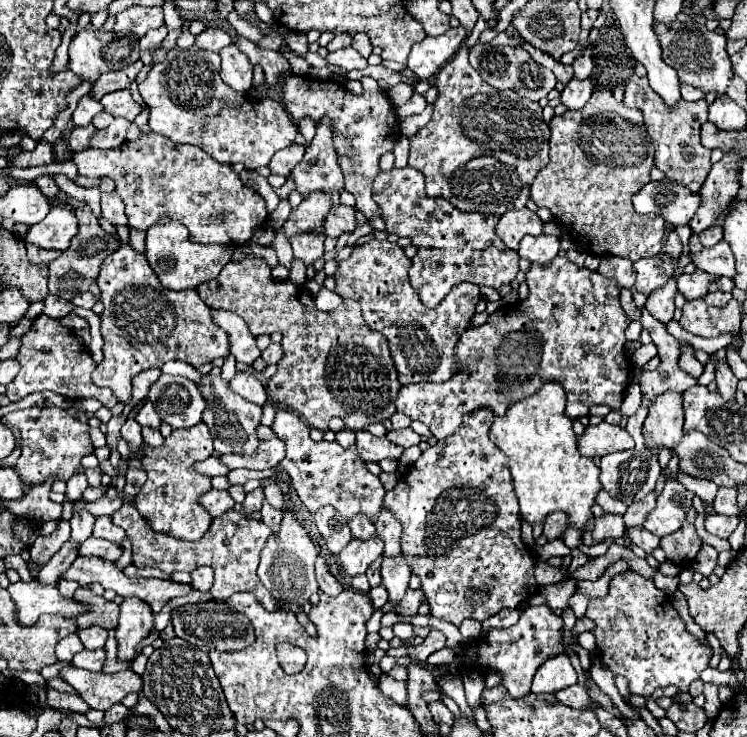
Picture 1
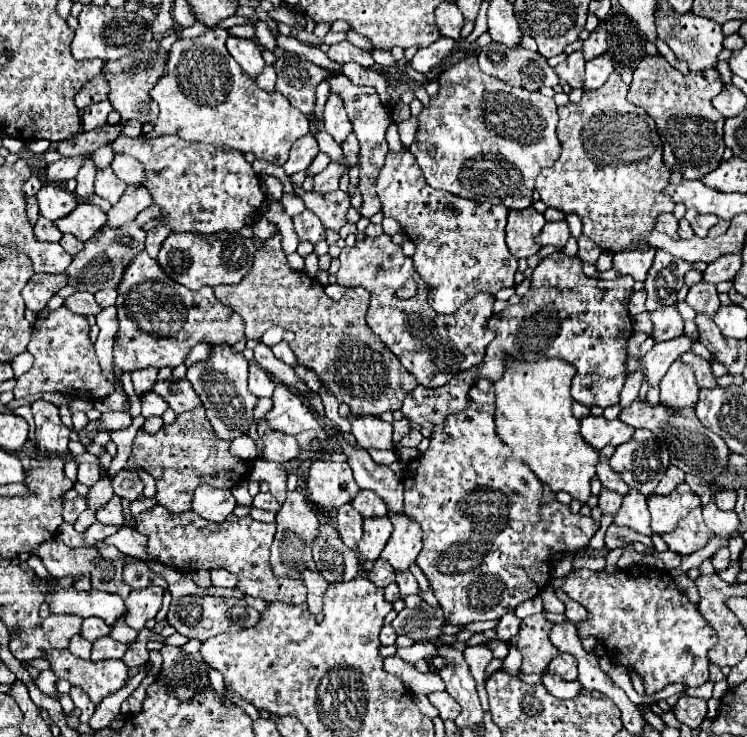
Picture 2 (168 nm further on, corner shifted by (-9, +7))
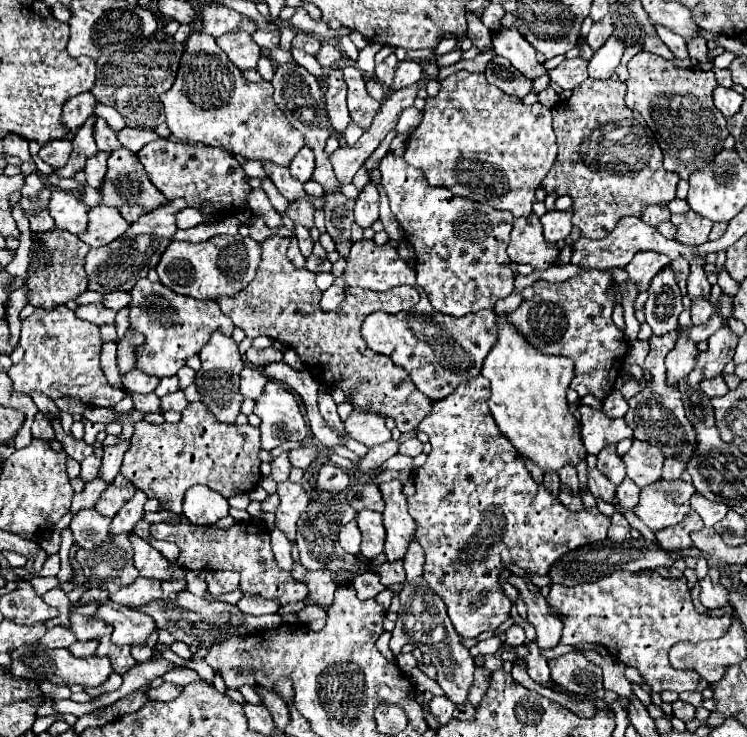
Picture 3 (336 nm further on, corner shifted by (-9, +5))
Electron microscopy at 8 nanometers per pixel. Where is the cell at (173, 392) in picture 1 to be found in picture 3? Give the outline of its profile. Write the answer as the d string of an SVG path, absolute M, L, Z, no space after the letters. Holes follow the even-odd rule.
M175 391L175 393L169 393L165 397L161 397L161 413L167 411L167 409L173 409L173 411L183 411L187 407L187 399L183 395L183 391Z

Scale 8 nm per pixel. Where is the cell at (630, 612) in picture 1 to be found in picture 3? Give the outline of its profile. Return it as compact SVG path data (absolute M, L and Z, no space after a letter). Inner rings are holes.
M615 571L615 575L607 575L595 583L581 583L573 587L555 583L547 599L549 605L557 607L557 611L565 615L561 643L603 645L609 655L617 657L625 665L637 667L645 683L655 693L665 689L675 693L695 691L701 679L699 673L693 669L675 669L667 657L669 649L681 641L699 643L719 639L731 625L729 615L709 617L707 613L699 613L691 603L689 587L679 579L661 577L657 571Z

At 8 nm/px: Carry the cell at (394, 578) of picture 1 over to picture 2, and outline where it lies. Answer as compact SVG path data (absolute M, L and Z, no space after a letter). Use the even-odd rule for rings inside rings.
M389 511L387 517L393 523L393 535L381 551L381 559L385 559L393 569L409 569L409 565L417 559L421 549L421 529L405 513Z

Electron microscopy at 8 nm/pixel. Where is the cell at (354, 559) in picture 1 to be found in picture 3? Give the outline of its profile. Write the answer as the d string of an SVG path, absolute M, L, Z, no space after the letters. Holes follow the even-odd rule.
M359 511L357 513L357 523L359 523L359 531L363 533L361 555L365 559L373 559L379 553L383 553L385 527L383 527L381 513L377 513L377 511Z

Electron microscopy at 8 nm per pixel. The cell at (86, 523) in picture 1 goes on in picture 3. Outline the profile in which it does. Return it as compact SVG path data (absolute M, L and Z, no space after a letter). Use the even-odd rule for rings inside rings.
M129 441L119 443L119 445L113 445L113 447L105 447L105 453L103 453L103 457L101 457L103 465L101 465L101 469L99 469L99 477L101 477L107 485L111 485L113 479L117 477L127 447L129 447Z

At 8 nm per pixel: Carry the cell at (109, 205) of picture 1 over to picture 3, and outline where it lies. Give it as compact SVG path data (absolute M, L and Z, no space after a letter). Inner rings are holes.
M97 153L91 159L87 159L87 165L85 165L87 183L89 183L89 187L93 187L97 191L101 191L101 187L103 187L103 179L107 173L107 157L109 155L105 155L105 153Z

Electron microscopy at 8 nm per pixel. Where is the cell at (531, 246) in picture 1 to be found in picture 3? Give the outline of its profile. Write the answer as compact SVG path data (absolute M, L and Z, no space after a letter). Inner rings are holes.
M549 211L541 217L543 223L543 235L547 239L547 243L557 243L557 241L565 241L571 233L571 215L573 211Z

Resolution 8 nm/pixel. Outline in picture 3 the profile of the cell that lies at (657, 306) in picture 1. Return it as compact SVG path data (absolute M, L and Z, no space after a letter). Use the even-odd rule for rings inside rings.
M679 329L671 331L662 337L652 335L649 344L650 350L644 361L644 368L651 371L653 381L647 385L647 389L643 389L639 395L629 399L629 411L625 415L627 425L633 429L635 437L647 443L655 443L655 447L659 447L665 457L681 457L685 463L693 457L695 449L697 449L697 431L693 427L693 423L687 419L685 415L685 407L681 401L679 391L671 391L665 383L665 358L669 351L675 347L679 337Z

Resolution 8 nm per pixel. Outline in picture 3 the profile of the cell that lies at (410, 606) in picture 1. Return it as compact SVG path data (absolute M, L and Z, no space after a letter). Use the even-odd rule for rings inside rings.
M395 561L395 563L383 563L377 569L373 569L381 575L381 583L385 587L393 585L393 583L403 583L407 579L405 569L403 569L403 561Z

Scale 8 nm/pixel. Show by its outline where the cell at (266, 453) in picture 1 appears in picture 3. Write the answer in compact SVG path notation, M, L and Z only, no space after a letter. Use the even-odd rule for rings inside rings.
M311 441L311 443L307 443L305 447L299 447L299 449L289 451L289 463L291 463L293 467L305 469L317 455L319 455L319 445Z

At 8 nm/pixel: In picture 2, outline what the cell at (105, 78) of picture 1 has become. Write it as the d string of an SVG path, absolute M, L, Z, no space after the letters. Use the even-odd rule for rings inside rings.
M99 75L99 77L87 81L87 85L83 85L83 89L75 95L75 105L77 105L77 109L83 111L87 105L99 103L99 101L105 101L105 99L107 99L107 83Z

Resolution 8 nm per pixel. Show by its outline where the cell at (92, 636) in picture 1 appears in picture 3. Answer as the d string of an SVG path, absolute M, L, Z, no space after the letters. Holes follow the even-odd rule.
M71 607L69 621L79 641L91 641L91 639L101 639L103 635L111 635L111 625L91 619L91 611L93 609L87 607Z

